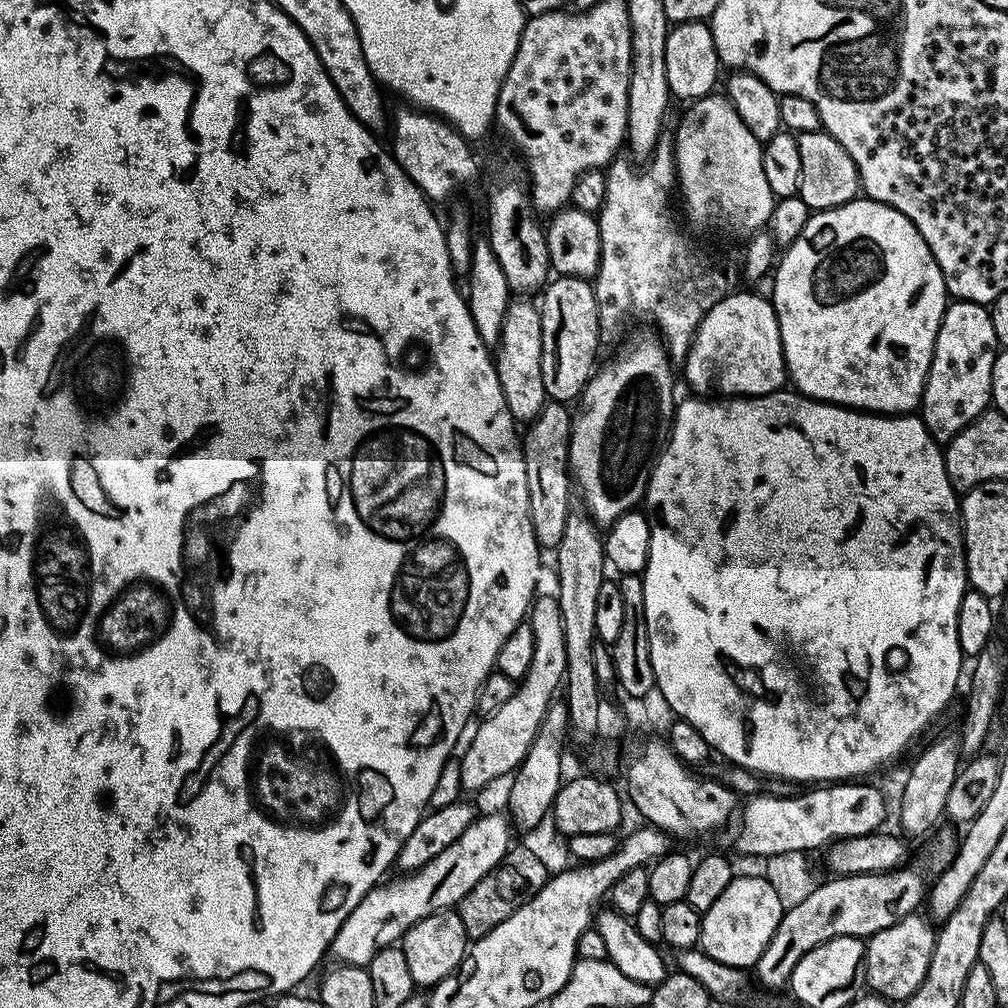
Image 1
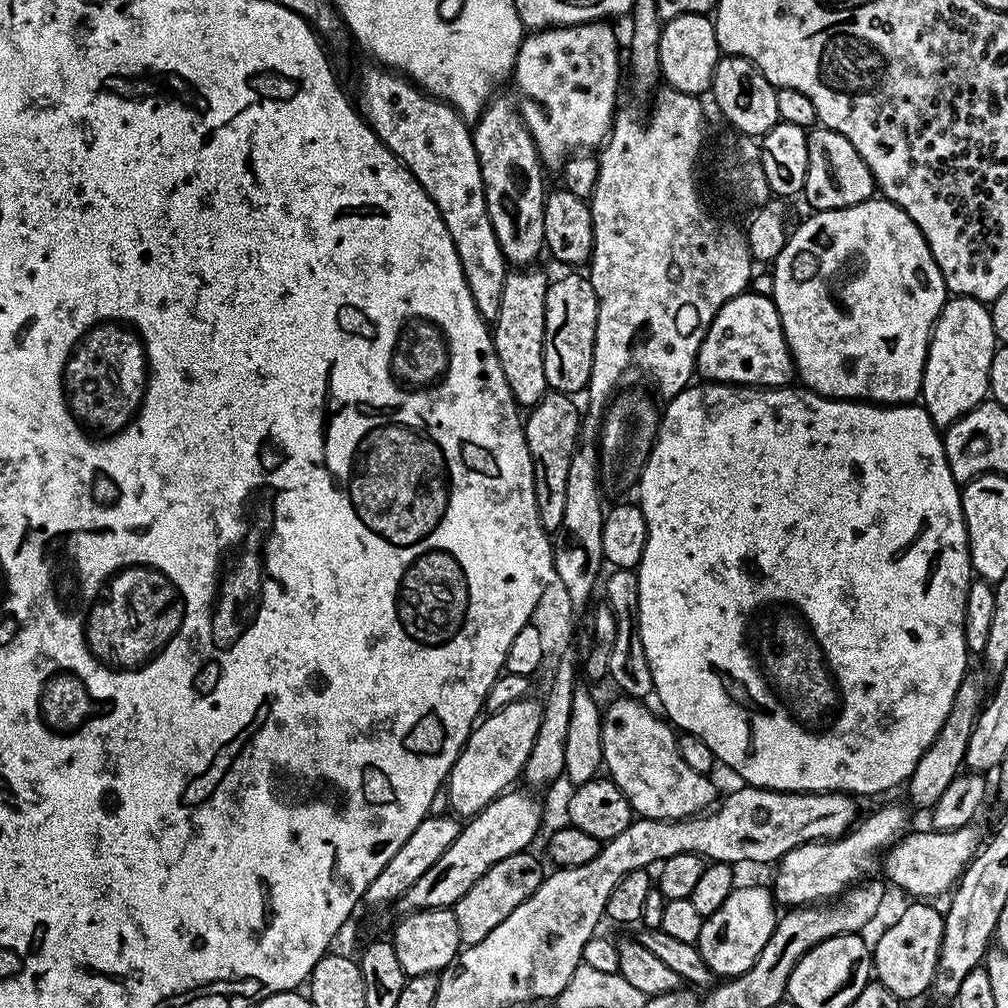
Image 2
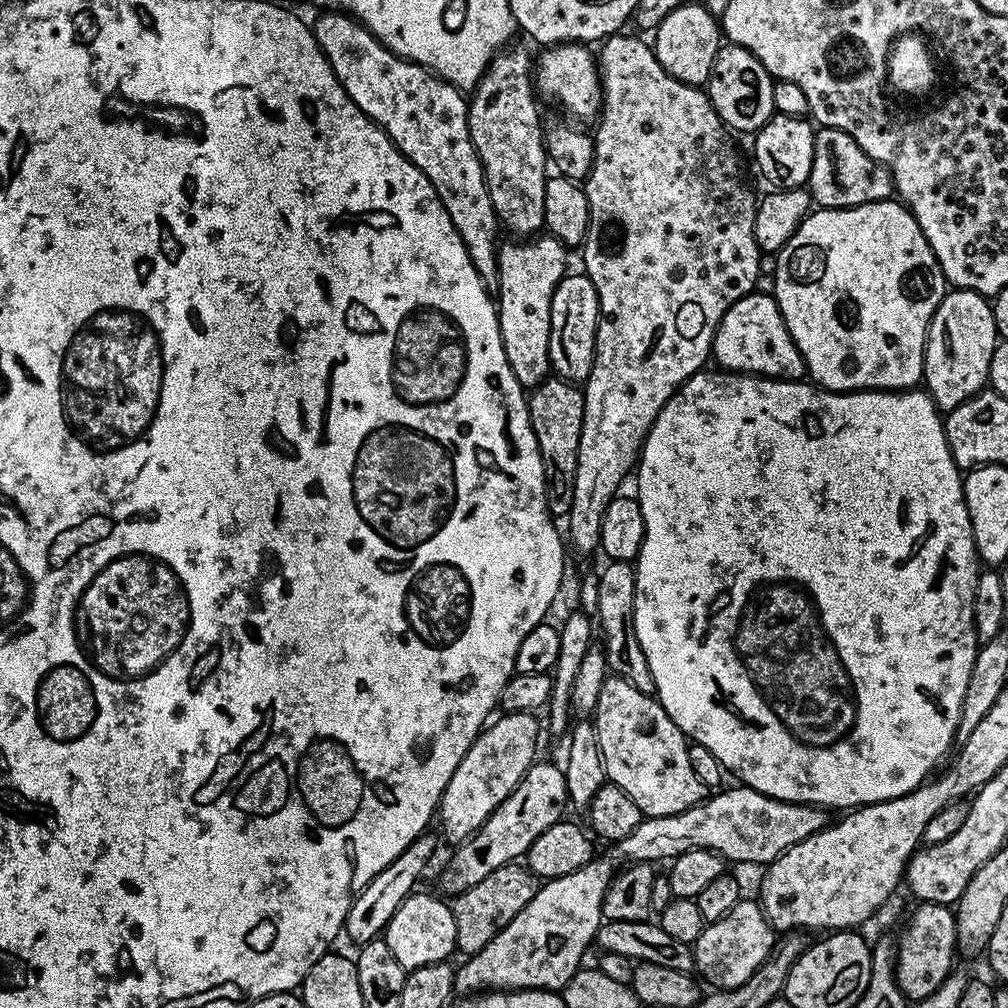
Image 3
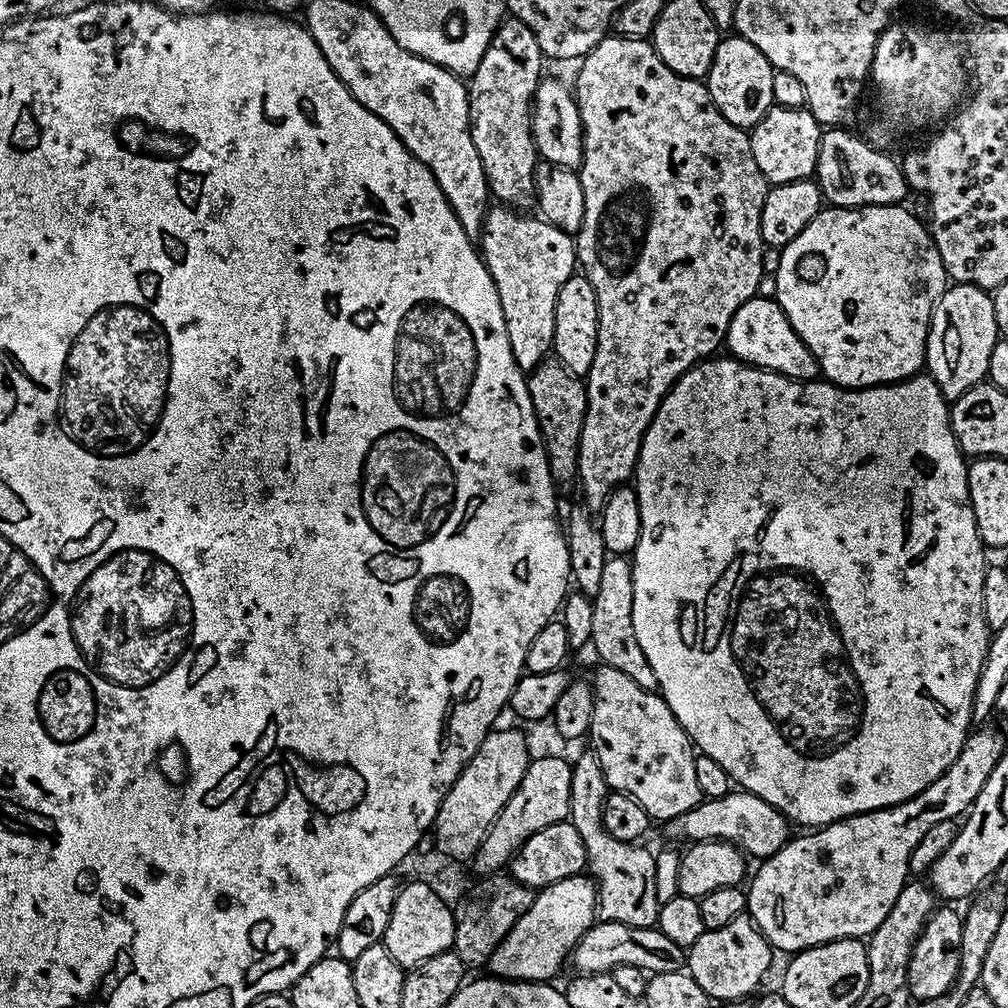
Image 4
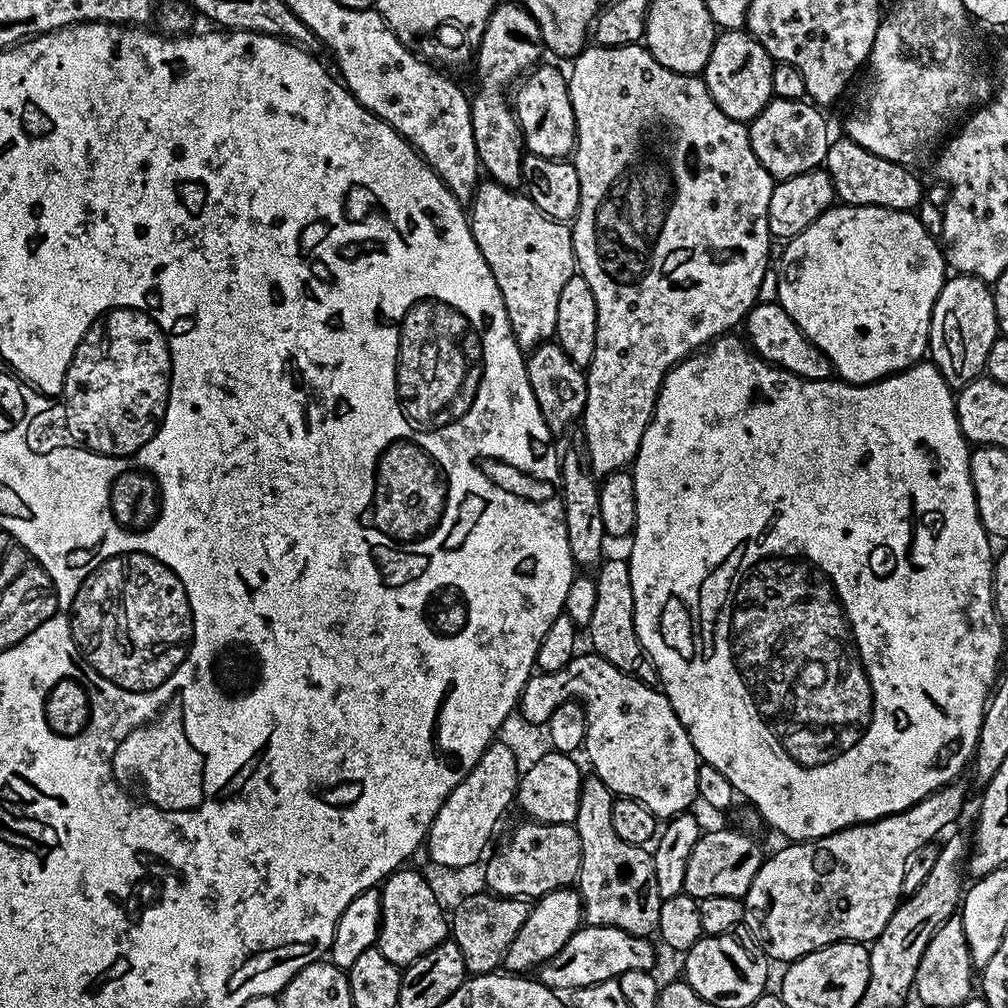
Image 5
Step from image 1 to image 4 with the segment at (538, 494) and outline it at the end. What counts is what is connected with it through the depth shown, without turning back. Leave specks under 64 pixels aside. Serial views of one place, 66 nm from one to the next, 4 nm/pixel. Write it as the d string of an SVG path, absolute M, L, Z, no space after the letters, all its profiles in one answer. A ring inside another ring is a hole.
M545 358L538 367L527 373L526 379L530 402L534 406L536 421L544 439L552 483L560 490L570 487L571 484L573 487L577 479L576 463L580 453L580 435L588 405L585 381L574 375L561 360L555 358Z

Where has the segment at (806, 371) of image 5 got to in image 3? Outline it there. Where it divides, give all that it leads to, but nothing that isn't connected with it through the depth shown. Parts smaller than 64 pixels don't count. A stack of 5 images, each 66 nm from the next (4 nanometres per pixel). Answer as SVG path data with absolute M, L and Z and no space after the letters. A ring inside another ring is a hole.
M755 290L726 310L712 343L711 359L717 360L720 363L717 365L729 372L743 372L770 380L800 382L806 376L804 359L782 318L775 295L763 296Z

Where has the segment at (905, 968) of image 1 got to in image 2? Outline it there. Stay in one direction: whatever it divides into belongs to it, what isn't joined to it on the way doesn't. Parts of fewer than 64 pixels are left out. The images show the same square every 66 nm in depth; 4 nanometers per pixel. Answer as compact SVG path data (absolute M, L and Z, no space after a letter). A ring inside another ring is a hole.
M912 902L912 905L877 938L874 940L874 951L872 954L872 966L875 979L890 994L894 994L901 1002L908 1002L915 996L920 996L925 991L931 989L932 979L936 977L936 967L938 958L942 950L942 940L944 938L944 912L936 909L932 902Z

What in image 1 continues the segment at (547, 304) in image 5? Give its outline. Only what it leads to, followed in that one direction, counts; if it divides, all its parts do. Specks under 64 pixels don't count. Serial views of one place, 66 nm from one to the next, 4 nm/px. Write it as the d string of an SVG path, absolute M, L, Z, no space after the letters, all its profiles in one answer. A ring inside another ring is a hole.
M516 298L509 303L508 309L506 310L506 318L502 322L502 334L500 335L500 342L494 352L494 363L496 366L496 373L498 374L498 382L502 382L502 394L506 394L506 406L510 410L512 419L517 422L531 422L535 420L536 415L540 413L548 400L546 390L542 386L542 322L540 321L540 309L535 303L531 304L531 302L528 300L531 299Z

